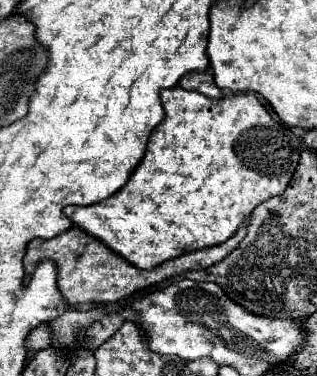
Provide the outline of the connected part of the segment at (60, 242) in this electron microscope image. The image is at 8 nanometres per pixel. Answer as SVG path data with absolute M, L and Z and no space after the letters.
M71 227L69 231L53 237L53 239L33 239L29 245L27 245L27 253L25 253L25 283L29 281L31 273L37 269L39 261L43 259L51 259L55 261L57 269L59 269L59 287L63 291L63 297L65 301L71 305L71 307L79 307L79 305L95 305L95 303L117 303L117 301L123 301L127 299L129 295L137 293L137 291L143 291L143 289L149 289L149 287L155 287L159 285L161 281L167 281L175 275L183 275L191 269L205 269L205 267L211 267L213 263L221 261L225 255L231 253L233 247L239 245L239 241L245 237L245 227L239 227L237 233L233 237L229 237L229 241L221 243L221 245L215 245L215 247L207 247L207 249L199 249L199 251L191 251L191 253L185 253L181 257L175 257L175 259L169 259L161 265L157 265L155 269L151 271L145 271L145 269L137 269L133 267L131 263L127 263L125 259L121 259L121 255L113 253L111 249L107 249L103 243L99 243L95 237Z

